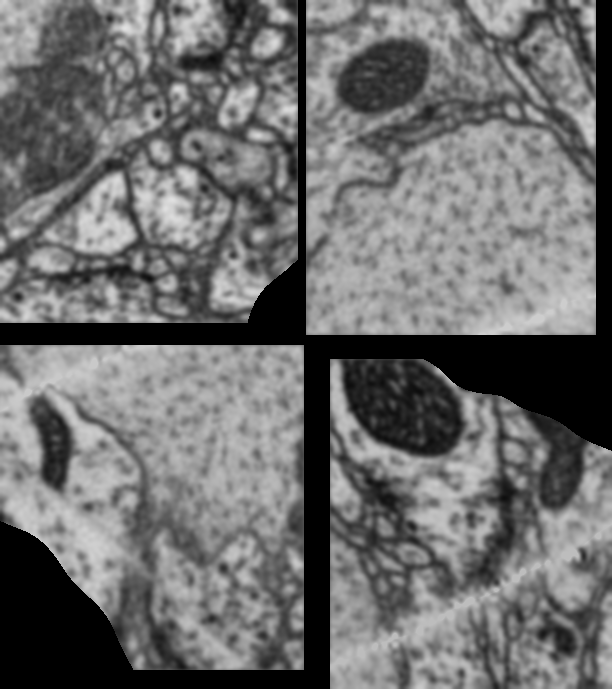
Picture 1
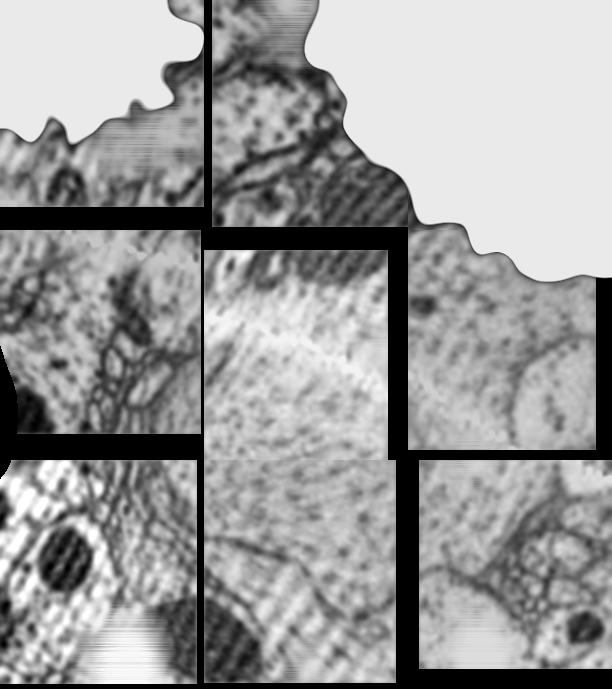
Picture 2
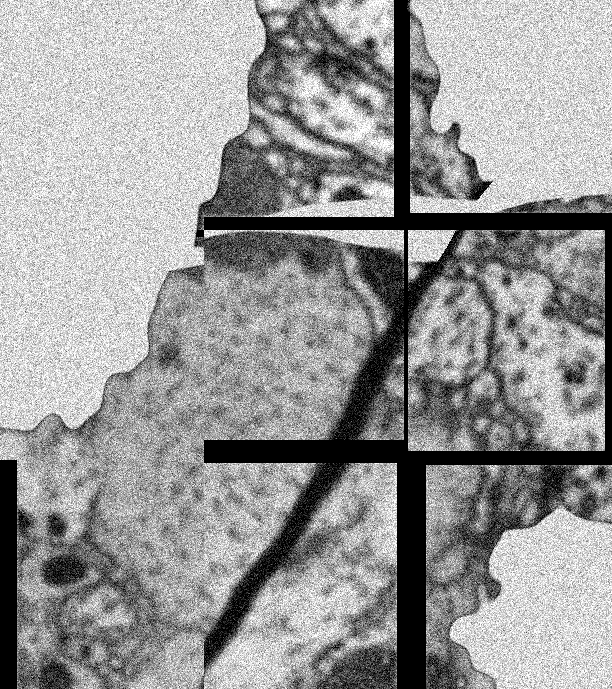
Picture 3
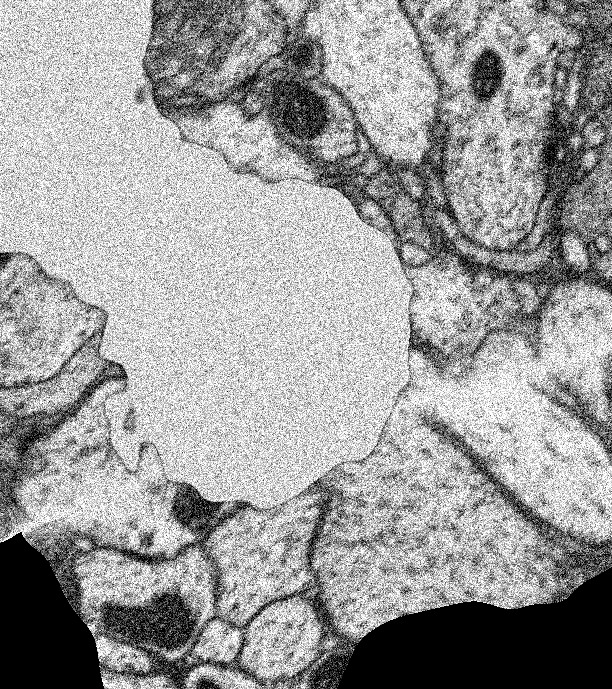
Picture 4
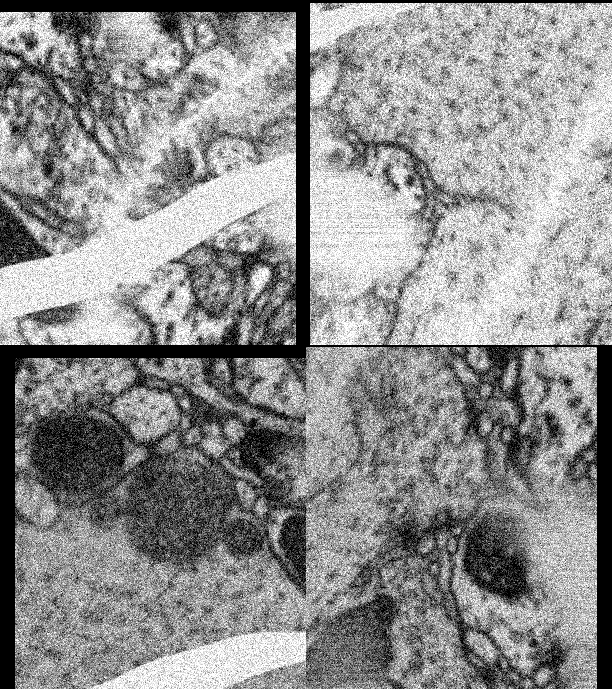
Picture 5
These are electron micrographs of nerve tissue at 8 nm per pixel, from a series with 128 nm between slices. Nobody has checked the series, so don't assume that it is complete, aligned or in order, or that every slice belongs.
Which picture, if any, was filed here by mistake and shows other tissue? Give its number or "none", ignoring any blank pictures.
4

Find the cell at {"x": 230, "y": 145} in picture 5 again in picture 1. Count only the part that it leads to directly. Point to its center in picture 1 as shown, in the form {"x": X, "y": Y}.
{"x": 572, "y": 579}

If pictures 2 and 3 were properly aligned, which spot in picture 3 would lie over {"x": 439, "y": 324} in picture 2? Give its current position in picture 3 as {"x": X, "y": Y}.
{"x": 158, "y": 385}

